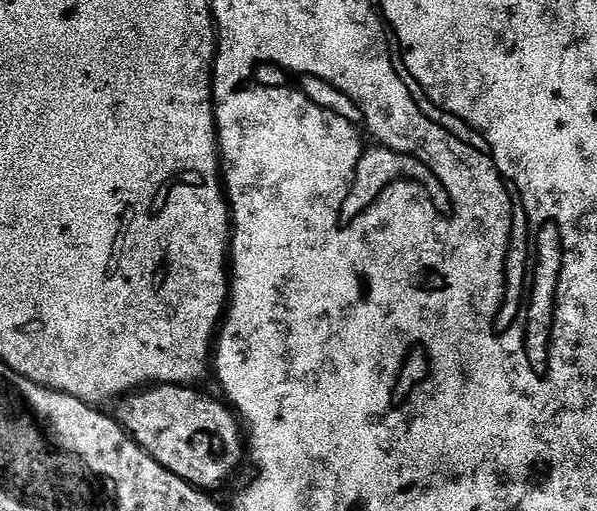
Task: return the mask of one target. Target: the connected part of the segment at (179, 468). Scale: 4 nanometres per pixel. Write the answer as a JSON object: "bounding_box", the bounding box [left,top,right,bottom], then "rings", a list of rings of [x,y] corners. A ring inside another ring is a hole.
{"bounding_box":[116,385,244,489],"rings":[[[150,385],[117,400],[116,418],[122,428],[164,469],[194,487],[214,489],[244,459],[244,427],[221,398],[213,399],[194,385]]]}

